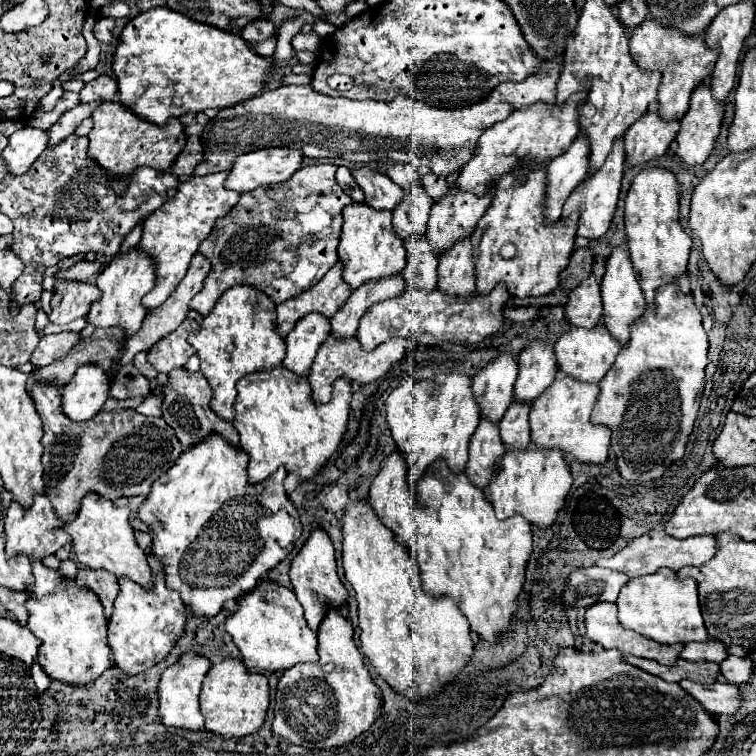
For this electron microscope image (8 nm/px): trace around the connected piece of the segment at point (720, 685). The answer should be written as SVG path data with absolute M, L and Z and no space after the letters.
M682 680L680 686L690 696L694 696L712 716L734 714L740 706L738 686L724 684L724 682L712 682L710 686L702 686L702 684L696 684L692 680Z

